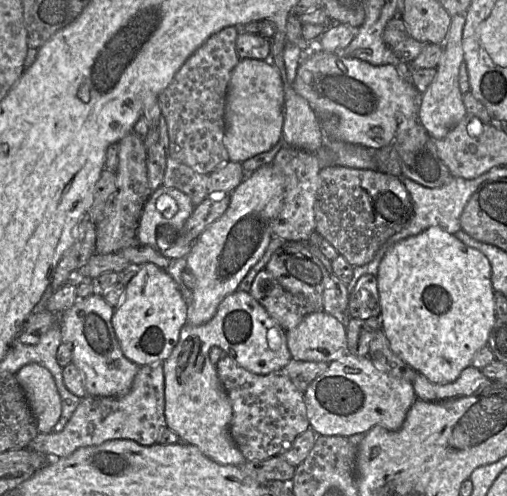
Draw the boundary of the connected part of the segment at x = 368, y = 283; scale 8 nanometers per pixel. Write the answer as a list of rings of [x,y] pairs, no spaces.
[[[364,274],[349,293],[348,314],[351,318],[368,319],[381,314],[377,276]]]

